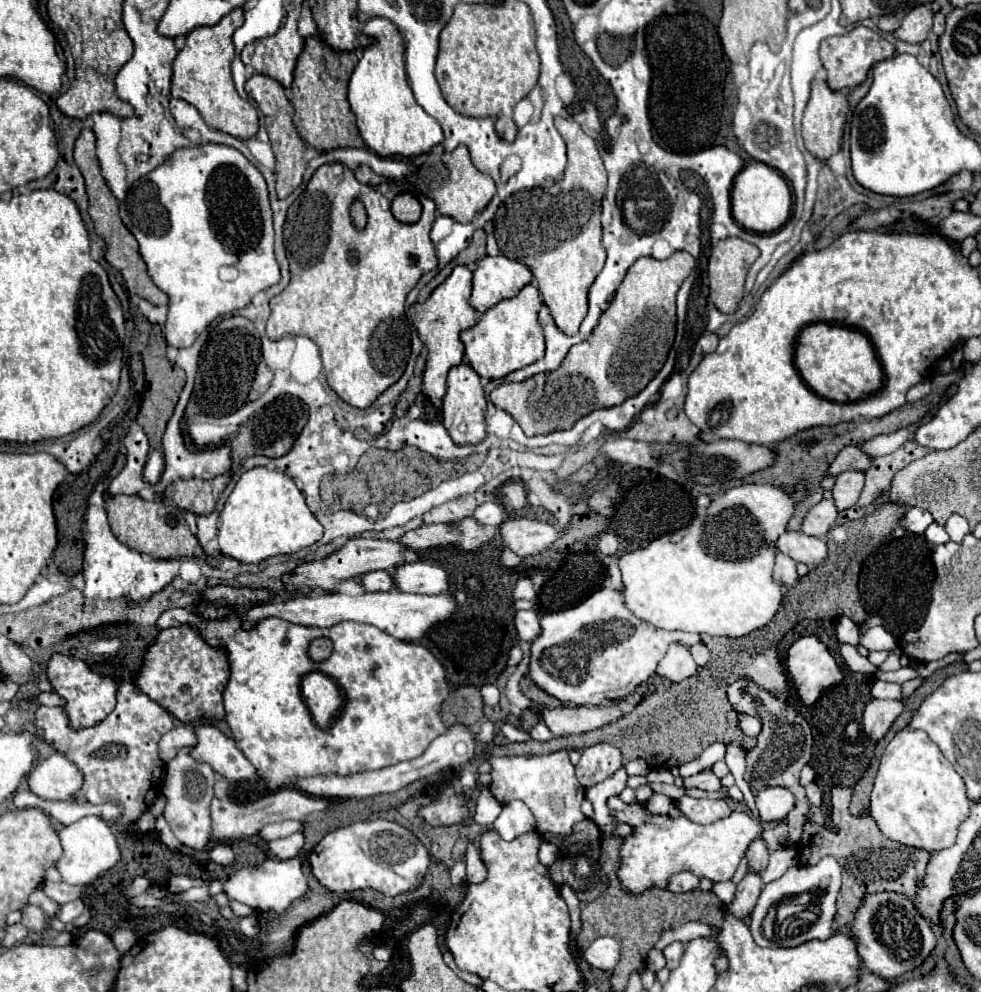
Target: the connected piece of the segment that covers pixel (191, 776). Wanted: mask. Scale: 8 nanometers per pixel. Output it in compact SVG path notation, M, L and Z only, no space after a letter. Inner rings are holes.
M183 747L177 751L177 755L165 763L165 775L163 775L163 785L161 793L167 799L165 805L165 819L171 825L173 835L181 845L187 845L195 851L201 851L209 843L211 835L211 815L209 815L209 803L213 799L213 783L215 783L215 773L207 763L199 763L191 759L189 747Z

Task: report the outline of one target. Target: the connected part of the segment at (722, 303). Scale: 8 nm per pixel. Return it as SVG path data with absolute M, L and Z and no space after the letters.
M727 237L723 241L717 241L711 249L711 257L709 257L709 267L707 267L707 275L711 281L711 301L715 303L715 307L723 313L735 313L739 307L739 301L743 299L743 285L745 285L745 275L749 271L749 267L753 265L753 261L759 257L759 249L747 241L743 241L741 237Z

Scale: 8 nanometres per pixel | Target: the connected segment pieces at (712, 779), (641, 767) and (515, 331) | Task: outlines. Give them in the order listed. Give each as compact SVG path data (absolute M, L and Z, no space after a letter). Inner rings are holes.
M697 773L685 779L687 787L695 787L701 791L721 791L721 779L715 773Z
M637 759L637 761L631 761L625 765L625 771L629 775L647 775L649 773L649 763L645 759Z
M525 285L519 295L511 299L503 299L493 305L487 313L481 315L475 327L461 331L461 341L465 345L465 359L469 365L487 379L503 379L505 375L523 369L545 355L543 329L539 325L539 309L541 297L535 285Z

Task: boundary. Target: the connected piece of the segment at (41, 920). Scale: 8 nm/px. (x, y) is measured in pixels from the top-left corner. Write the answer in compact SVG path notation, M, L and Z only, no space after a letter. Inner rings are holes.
M25 905L23 911L25 911L25 915L23 915L21 923L33 933L43 933L47 927L47 917L43 915L43 911L35 905Z

